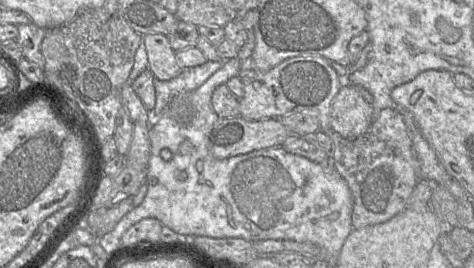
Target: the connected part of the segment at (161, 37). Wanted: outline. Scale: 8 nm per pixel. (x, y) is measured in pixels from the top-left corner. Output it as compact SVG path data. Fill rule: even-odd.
M160 33L146 34L142 36L148 57L148 69L154 77L168 81L177 77L183 68L176 59L168 36Z

